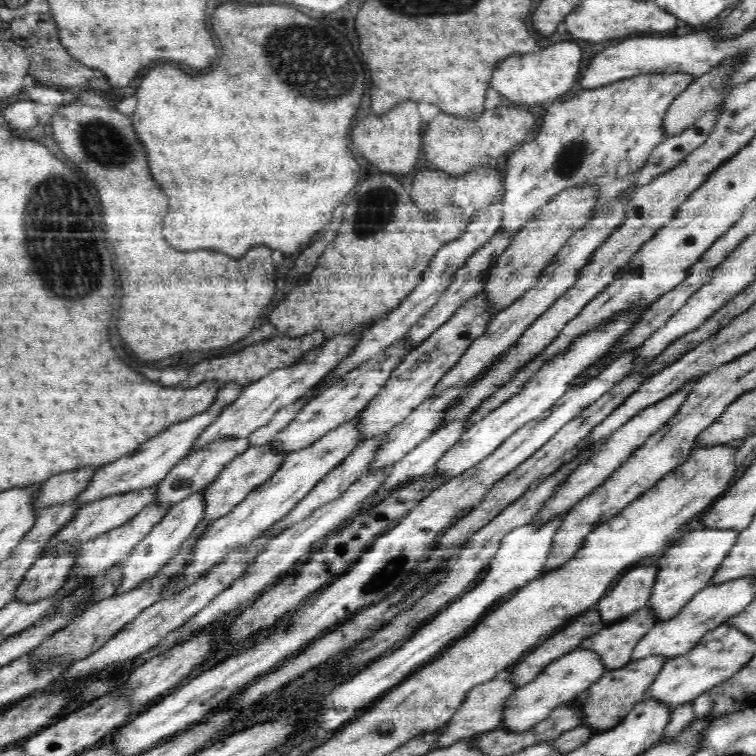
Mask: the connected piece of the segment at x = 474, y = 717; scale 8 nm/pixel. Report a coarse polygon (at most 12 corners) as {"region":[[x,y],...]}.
{"region":[[505,678],[475,684],[442,729],[435,748],[500,728]]}

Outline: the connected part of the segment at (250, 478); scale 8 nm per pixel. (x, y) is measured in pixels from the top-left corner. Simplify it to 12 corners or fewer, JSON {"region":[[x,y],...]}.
{"region":[[250,445],[204,491],[204,521],[226,517],[285,462]]}

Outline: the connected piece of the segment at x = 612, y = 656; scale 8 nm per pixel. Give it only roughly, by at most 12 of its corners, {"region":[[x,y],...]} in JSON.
{"region":[[647,607],[586,637],[608,670],[632,662],[635,644],[660,620]]}

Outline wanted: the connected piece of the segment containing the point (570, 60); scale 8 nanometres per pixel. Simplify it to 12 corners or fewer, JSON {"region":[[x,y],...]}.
{"region":[[576,41],[514,53],[490,85],[510,104],[548,105],[571,89]]}

